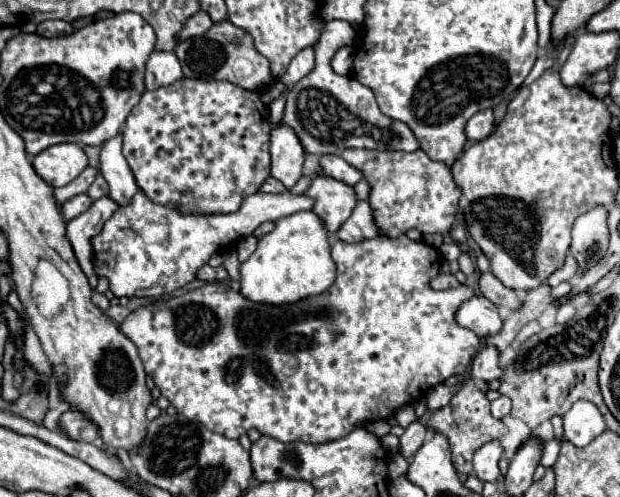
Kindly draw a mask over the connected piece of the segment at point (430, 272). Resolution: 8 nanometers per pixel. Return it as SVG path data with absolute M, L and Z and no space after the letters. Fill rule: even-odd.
M400 235L396 239L392 237L366 239L360 243L346 243L338 239L332 243L332 259L338 271L336 281L328 291L320 295L312 295L308 299L286 303L286 305L266 305L266 303L254 303L246 299L240 291L234 291L226 281L206 283L204 287L188 291L180 297L172 297L168 301L154 301L150 305L138 307L120 323L120 331L138 347L146 373L154 379L154 385L178 409L180 415L188 417L190 421L202 423L206 429L230 439L238 439L240 435L248 433L248 429L254 427L262 435L268 435L282 443L294 443L294 441L326 443L342 435L348 435L358 423L392 417L400 407L420 401L434 385L440 385L448 377L464 375L468 371L472 363L472 355L476 355L480 349L480 337L470 329L458 327L458 323L454 323L454 311L458 309L458 303L464 303L466 299L470 299L474 291L468 285L460 285L456 289L446 289L446 291L430 289L428 283L432 277L438 275L438 267L442 261L438 249L434 249L424 241L412 241L406 235Z

